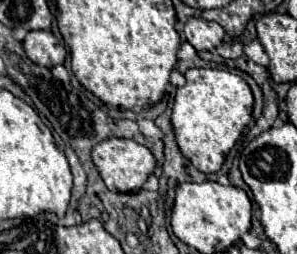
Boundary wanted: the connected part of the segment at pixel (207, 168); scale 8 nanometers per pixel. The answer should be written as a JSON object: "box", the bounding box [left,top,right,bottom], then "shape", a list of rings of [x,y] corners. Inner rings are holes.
{"box":[171,68,253,174],"shape":[[[191,68],[185,72],[185,78],[187,84],[183,88],[177,88],[171,114],[175,142],[181,154],[187,160],[191,160],[191,164],[197,170],[205,174],[219,172],[227,152],[235,146],[243,128],[251,120],[253,110],[251,88],[241,76],[231,74],[227,70]]]}

